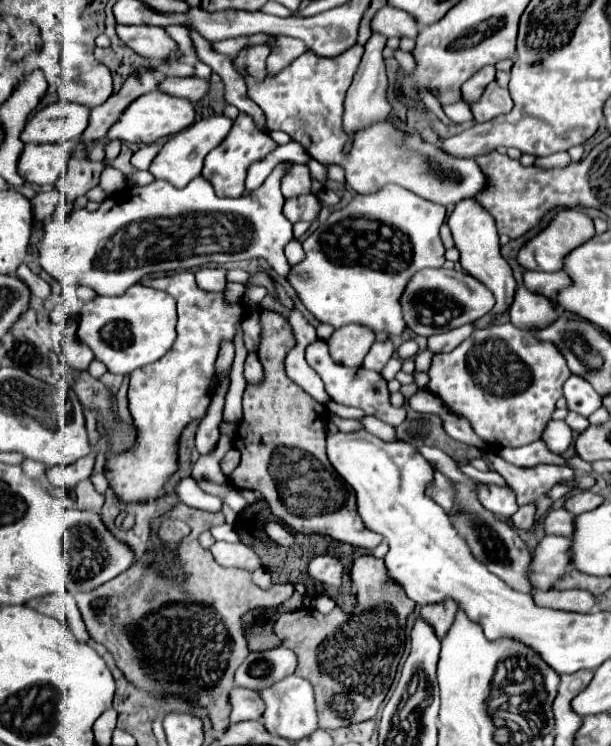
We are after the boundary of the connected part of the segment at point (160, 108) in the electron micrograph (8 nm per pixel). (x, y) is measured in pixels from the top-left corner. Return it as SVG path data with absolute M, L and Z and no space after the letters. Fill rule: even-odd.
M154 90L154 92L144 94L140 100L132 102L132 106L124 110L124 114L120 116L120 122L116 122L112 130L108 130L108 138L122 140L122 142L136 142L136 144L152 144L158 138L166 138L188 128L194 122L194 118L196 118L196 110L190 100Z

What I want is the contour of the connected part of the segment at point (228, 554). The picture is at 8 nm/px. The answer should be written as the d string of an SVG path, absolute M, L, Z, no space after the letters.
M216 542L210 548L214 560L220 566L234 566L234 568L242 568L248 572L254 572L258 568L262 568L260 558L256 556L256 552L252 548L248 548L246 544L230 544L230 542Z

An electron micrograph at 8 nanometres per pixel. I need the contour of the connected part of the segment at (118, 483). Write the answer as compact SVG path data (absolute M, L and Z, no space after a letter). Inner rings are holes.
M178 272L172 276L160 276L160 278L144 278L146 286L158 288L174 296L178 304L178 338L158 362L152 362L148 366L142 366L130 374L130 388L128 388L128 408L136 426L136 442L126 452L110 452L106 454L104 462L104 476L110 482L116 498L124 504L130 502L150 502L166 496L164 484L170 480L170 476L178 470L178 442L182 436L182 430L192 422L204 418L208 406L210 406L210 390L214 386L214 364L218 358L218 348L224 338L234 338L234 322L240 322L242 318L242 304L230 306L224 302L222 292L204 292L196 286L192 272Z

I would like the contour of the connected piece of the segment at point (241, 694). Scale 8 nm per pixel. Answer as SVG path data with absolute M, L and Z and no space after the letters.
M234 688L230 694L232 714L230 722L242 722L242 720L260 720L264 714L264 700L256 690L248 688Z

